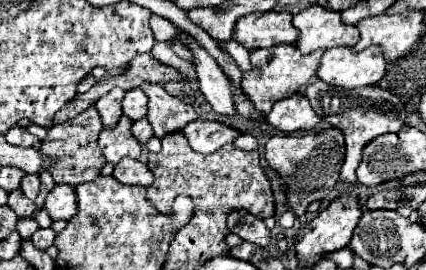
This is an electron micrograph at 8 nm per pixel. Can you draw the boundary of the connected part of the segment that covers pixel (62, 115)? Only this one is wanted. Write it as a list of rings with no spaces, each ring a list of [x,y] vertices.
[[[149,53],[139,55],[127,67],[105,71],[105,75],[87,93],[77,95],[71,103],[67,103],[55,115],[55,121],[53,123],[57,125],[57,123],[63,123],[63,121],[67,121],[71,117],[77,117],[79,113],[83,113],[83,109],[93,107],[95,101],[99,101],[99,97],[107,95],[113,87],[121,87],[125,91],[131,91],[131,89],[137,89],[143,83],[163,85],[163,83],[169,83],[169,81],[187,83],[189,79],[183,73],[179,73],[177,69],[173,69],[173,67],[169,67],[169,65],[153,59],[153,55],[149,55]]]

